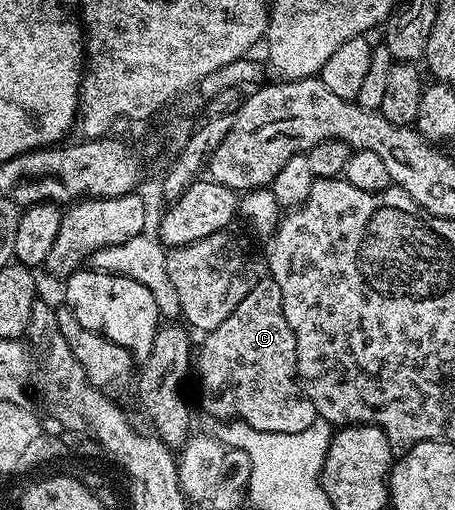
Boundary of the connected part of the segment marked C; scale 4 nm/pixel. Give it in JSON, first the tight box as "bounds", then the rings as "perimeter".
{"bounds":[195,278,319,434],"perimeter":[[[259,278],[255,282],[255,286],[251,290],[251,294],[247,294],[247,298],[243,298],[243,302],[239,302],[239,306],[235,306],[235,310],[231,310],[231,314],[223,322],[219,322],[219,326],[215,326],[215,330],[204,333],[202,342],[200,341],[198,352],[195,356],[195,376],[201,379],[201,384],[205,387],[205,392],[209,397],[206,398],[205,404],[213,412],[226,412],[226,417],[234,420],[241,420],[247,426],[251,426],[260,432],[270,432],[271,434],[299,434],[299,430],[307,430],[307,426],[311,426],[311,422],[319,419],[315,406],[311,406],[311,402],[302,393],[300,383],[297,378],[297,351],[295,350],[295,334],[291,334],[291,326],[287,326],[287,318],[283,318],[283,294],[279,282],[275,282],[271,278]]]}

